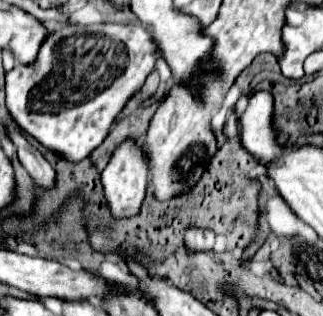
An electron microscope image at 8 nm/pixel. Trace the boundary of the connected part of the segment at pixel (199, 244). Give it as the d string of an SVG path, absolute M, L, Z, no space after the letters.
M187 229L185 233L185 247L191 253L205 253L211 251L215 245L215 235L209 229Z

